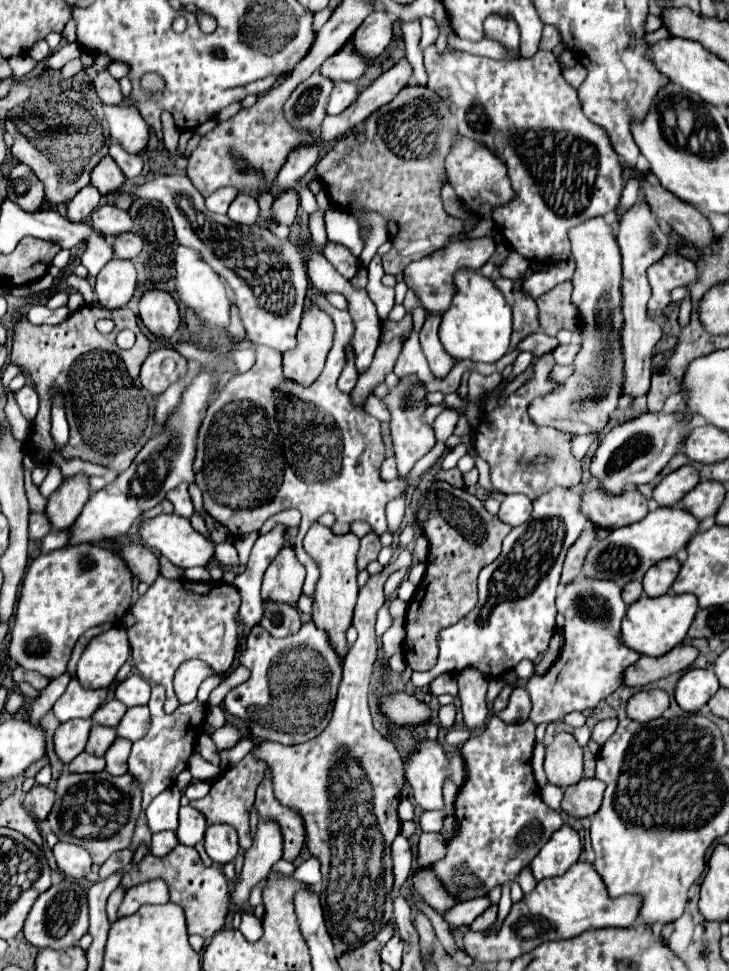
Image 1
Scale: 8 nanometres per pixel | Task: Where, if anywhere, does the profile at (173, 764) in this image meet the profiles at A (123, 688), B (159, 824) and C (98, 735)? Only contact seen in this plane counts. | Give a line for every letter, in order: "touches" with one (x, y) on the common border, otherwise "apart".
A: touches (150, 695)
B: touches (149, 804)
C: apart

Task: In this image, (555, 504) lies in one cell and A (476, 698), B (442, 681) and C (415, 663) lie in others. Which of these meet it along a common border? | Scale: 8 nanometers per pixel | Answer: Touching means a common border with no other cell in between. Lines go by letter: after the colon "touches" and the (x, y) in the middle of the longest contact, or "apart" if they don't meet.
A: touches (477, 669)
B: touches (440, 675)
C: touches (471, 610)

